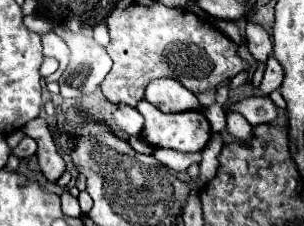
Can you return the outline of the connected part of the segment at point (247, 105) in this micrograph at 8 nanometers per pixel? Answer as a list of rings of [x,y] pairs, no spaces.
[[[266,96],[266,98],[246,98],[230,106],[232,112],[240,112],[252,126],[260,124],[272,124],[278,116],[276,104]]]

